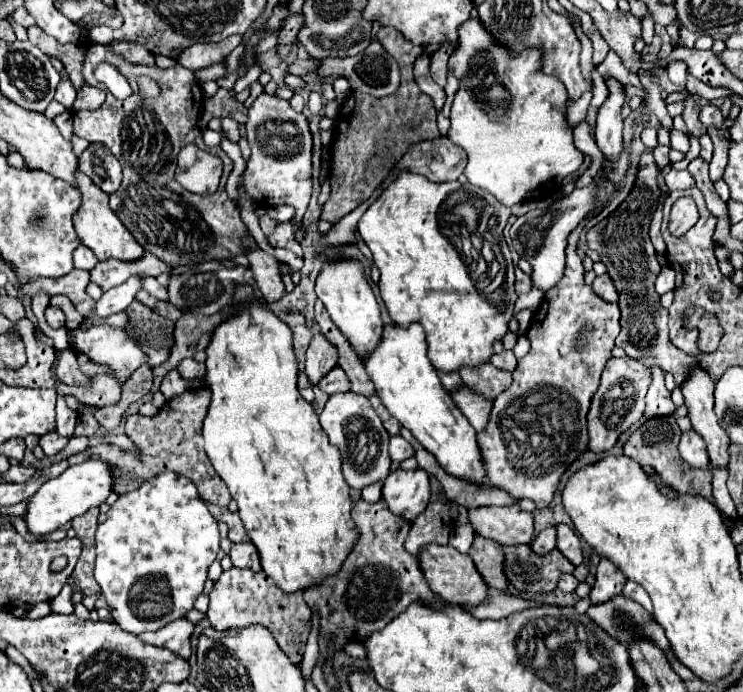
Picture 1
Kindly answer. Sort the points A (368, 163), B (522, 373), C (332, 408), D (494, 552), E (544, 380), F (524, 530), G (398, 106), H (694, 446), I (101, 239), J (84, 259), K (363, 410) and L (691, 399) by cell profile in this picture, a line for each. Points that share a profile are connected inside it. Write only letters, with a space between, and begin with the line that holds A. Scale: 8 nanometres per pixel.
A G
B E
C K
D
F
H
I
J
L

